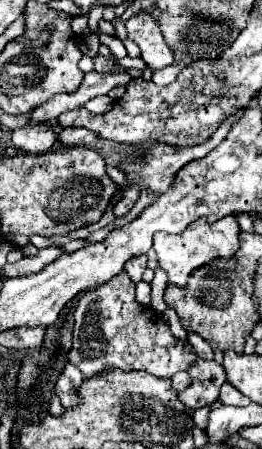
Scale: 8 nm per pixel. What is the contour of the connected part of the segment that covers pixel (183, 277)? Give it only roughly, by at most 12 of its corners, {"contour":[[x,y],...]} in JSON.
{"contour":[[233,214],[155,234],[169,282],[185,288],[193,270],[239,250]]}

